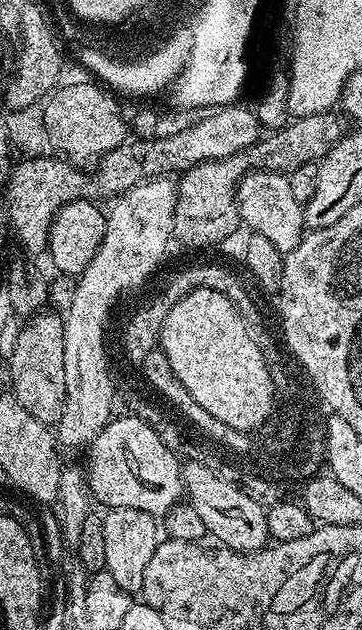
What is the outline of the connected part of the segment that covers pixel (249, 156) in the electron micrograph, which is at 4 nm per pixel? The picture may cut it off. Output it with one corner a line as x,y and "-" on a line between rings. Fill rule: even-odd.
334,110
300,116
291,119
282,128
263,135
240,154
232,154
223,160
206,160
187,168
177,181
174,236
194,248
206,248
209,244
228,239
240,228
236,203
238,181
251,170
289,174
296,170
296,166
322,161
330,153
330,147
344,134
341,119
343,117

